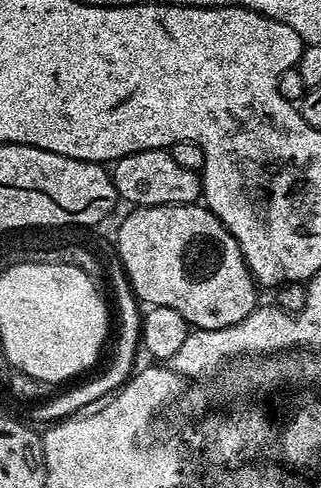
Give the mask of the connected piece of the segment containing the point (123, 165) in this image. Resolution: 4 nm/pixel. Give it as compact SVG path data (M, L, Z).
M141 149L138 153L120 157L117 161L112 162L111 176L118 198L120 198L122 202L130 201L130 206L133 207L192 205L200 202L203 197L202 178L195 171L187 171L187 167L175 163L175 159L171 159L168 149Z

